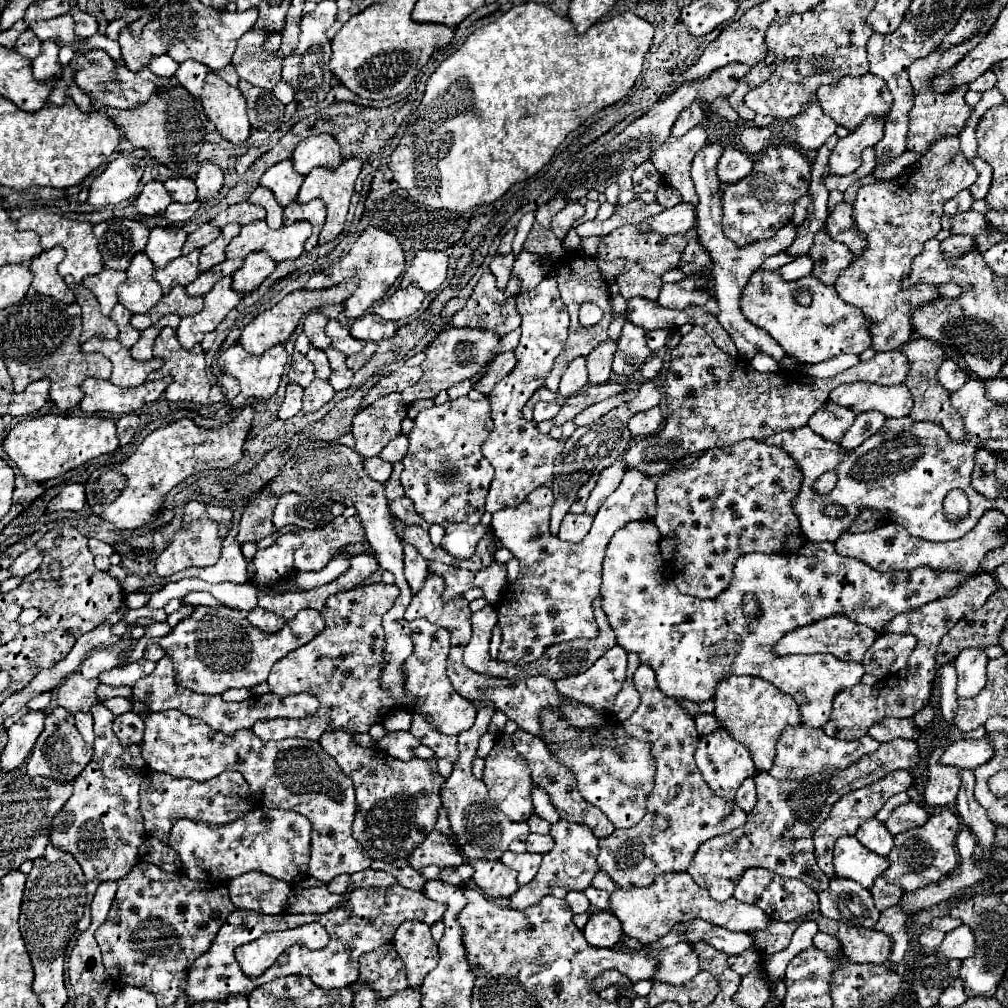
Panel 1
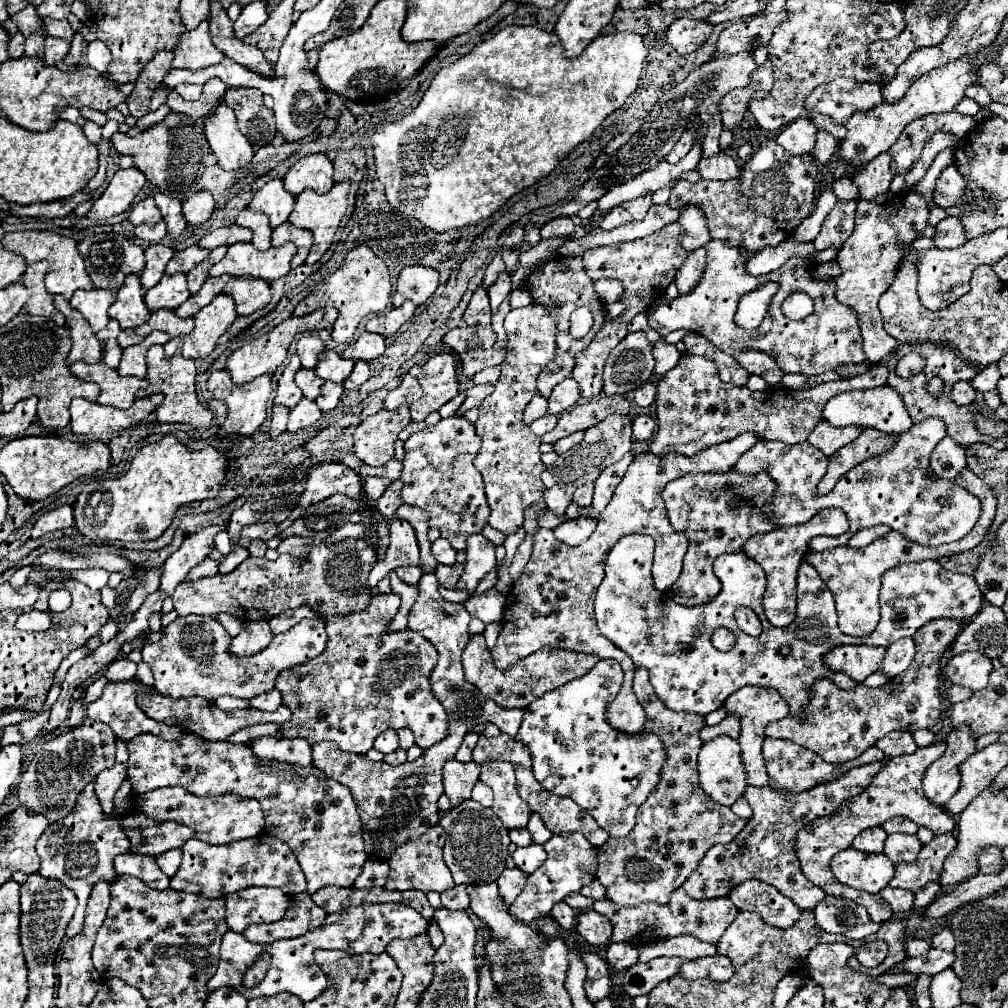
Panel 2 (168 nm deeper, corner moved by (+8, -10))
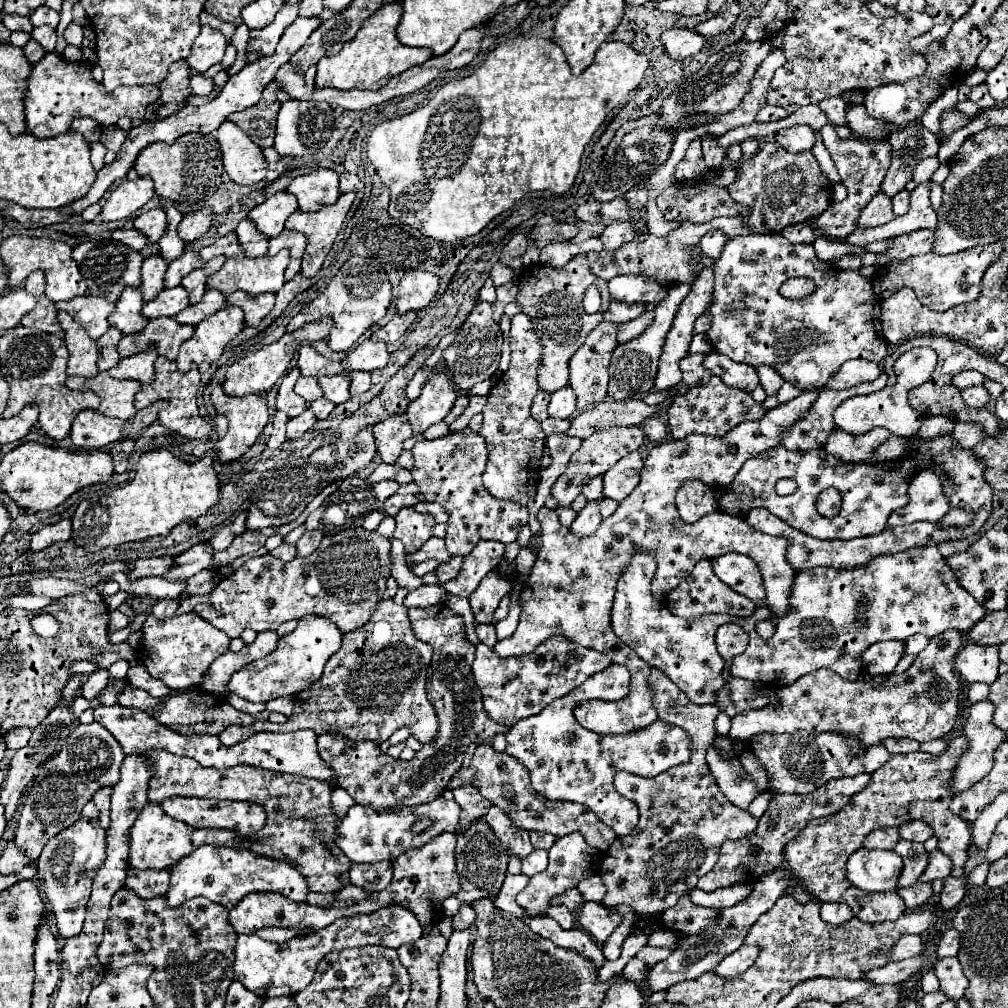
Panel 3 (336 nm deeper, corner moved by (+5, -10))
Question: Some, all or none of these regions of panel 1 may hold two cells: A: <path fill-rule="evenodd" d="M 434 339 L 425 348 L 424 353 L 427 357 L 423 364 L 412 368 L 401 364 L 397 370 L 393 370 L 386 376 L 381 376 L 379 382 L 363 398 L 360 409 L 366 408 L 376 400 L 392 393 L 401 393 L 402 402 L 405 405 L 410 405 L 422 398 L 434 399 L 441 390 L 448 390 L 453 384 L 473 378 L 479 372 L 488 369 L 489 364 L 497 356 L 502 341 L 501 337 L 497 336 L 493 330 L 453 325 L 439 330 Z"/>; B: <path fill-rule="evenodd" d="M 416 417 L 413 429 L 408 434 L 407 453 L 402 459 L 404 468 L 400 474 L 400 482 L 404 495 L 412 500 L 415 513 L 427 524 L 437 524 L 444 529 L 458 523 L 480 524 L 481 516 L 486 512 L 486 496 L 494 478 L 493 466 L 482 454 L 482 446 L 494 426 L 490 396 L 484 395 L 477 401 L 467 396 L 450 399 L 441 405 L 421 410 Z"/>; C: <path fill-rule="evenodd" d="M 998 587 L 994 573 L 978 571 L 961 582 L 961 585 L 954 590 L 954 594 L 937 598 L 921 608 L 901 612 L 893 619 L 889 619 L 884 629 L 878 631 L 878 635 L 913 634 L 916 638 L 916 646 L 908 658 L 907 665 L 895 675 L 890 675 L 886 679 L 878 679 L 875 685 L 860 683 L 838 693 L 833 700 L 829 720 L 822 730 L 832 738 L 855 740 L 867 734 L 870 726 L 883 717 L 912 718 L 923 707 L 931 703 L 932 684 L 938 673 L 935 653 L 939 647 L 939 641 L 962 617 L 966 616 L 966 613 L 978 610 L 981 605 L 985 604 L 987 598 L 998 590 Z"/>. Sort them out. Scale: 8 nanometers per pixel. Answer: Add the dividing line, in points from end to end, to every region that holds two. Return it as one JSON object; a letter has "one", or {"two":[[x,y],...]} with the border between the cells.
{"A":{"two":[[420,366],[421,375],[419,379],[399,392]]},"B":"one","C":"one"}

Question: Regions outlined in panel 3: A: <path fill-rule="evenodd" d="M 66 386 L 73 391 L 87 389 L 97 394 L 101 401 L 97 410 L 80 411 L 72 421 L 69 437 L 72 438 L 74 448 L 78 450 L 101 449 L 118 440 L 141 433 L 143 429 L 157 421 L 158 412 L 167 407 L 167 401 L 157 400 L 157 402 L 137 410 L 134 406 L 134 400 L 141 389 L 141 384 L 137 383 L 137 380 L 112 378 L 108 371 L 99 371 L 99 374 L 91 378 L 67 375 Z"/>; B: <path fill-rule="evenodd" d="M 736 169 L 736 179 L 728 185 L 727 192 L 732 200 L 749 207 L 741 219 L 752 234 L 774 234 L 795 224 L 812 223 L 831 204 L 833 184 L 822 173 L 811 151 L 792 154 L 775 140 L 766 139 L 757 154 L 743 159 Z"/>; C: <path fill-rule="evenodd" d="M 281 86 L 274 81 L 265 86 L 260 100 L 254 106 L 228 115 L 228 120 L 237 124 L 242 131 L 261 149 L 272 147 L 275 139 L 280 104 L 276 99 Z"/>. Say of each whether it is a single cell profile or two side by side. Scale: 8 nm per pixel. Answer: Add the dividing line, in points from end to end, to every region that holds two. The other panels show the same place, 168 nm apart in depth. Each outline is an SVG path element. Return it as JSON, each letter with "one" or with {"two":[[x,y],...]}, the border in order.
{"A":{"two":[[96,410],[103,415],[119,417],[124,420],[132,417],[137,410]]},"B":"one","C":"one"}

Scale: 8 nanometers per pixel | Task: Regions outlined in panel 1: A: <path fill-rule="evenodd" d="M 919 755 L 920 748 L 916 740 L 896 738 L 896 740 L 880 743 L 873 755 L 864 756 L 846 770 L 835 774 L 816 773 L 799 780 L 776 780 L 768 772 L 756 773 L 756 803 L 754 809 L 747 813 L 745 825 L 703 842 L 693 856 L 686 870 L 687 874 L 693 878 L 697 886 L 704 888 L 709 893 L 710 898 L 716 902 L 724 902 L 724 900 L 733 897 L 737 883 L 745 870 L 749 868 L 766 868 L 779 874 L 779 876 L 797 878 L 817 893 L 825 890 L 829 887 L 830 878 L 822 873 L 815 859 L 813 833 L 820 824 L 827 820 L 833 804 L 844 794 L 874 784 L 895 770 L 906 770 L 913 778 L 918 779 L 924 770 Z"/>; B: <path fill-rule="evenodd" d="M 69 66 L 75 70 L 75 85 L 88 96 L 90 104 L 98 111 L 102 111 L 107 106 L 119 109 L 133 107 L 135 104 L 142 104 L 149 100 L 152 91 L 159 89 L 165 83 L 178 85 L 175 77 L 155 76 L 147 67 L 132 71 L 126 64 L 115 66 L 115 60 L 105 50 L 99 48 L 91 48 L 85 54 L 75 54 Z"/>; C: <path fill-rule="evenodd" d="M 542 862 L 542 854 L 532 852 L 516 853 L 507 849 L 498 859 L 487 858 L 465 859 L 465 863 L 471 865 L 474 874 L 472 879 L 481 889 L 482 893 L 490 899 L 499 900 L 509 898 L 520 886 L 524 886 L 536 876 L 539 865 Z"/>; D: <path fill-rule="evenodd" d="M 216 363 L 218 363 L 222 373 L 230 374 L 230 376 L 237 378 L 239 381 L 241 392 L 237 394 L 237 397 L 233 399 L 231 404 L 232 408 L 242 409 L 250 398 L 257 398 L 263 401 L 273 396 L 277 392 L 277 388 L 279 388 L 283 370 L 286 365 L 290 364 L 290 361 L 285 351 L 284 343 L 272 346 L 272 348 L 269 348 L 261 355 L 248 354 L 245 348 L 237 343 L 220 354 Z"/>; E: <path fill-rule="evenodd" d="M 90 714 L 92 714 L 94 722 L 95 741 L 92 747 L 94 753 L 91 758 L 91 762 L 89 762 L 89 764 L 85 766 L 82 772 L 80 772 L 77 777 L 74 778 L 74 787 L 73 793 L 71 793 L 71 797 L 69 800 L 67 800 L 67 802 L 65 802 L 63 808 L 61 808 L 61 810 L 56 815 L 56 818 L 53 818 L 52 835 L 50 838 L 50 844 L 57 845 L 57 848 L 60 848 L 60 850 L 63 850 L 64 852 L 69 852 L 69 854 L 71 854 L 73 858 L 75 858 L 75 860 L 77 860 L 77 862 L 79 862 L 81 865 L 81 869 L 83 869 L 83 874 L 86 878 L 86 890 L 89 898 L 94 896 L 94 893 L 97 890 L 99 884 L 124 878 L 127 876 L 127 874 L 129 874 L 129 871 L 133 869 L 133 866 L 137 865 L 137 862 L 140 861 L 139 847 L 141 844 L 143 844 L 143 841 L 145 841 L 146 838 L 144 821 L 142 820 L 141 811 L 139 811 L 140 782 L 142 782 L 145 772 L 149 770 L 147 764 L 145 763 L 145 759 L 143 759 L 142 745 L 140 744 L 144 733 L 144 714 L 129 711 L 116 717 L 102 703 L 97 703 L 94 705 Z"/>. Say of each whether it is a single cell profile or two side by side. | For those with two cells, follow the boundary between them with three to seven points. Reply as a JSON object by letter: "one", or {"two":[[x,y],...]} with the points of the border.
{"A":"one","B":"one","C":{"two":[[499,858],[515,871],[517,874],[516,881],[520,885]]},"D":"one","E":{"two":[[116,717],[111,726],[115,735],[124,743],[139,743]]}}

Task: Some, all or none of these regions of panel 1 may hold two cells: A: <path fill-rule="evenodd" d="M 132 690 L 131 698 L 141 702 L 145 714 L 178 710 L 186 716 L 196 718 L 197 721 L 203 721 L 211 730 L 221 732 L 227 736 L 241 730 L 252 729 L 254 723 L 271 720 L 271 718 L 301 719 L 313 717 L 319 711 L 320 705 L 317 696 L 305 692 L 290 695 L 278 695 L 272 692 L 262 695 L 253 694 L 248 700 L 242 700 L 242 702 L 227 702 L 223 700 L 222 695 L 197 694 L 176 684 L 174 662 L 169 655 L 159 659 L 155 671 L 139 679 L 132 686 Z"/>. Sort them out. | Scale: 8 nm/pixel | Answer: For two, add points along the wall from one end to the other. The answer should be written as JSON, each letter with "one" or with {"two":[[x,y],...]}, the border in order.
{"A":"one"}

